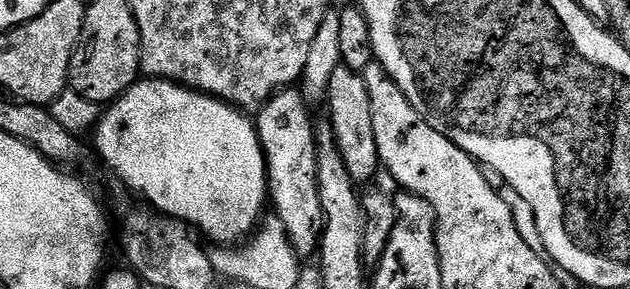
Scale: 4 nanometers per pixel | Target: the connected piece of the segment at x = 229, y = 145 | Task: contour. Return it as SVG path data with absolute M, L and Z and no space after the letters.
M147 77L129 86L107 110L110 111L99 117L93 131L94 146L107 168L114 170L128 189L143 194L159 214L169 214L189 224L203 239L211 238L214 244L238 244L253 235L268 210L270 183L257 125L251 119L249 122L243 111L188 86Z

